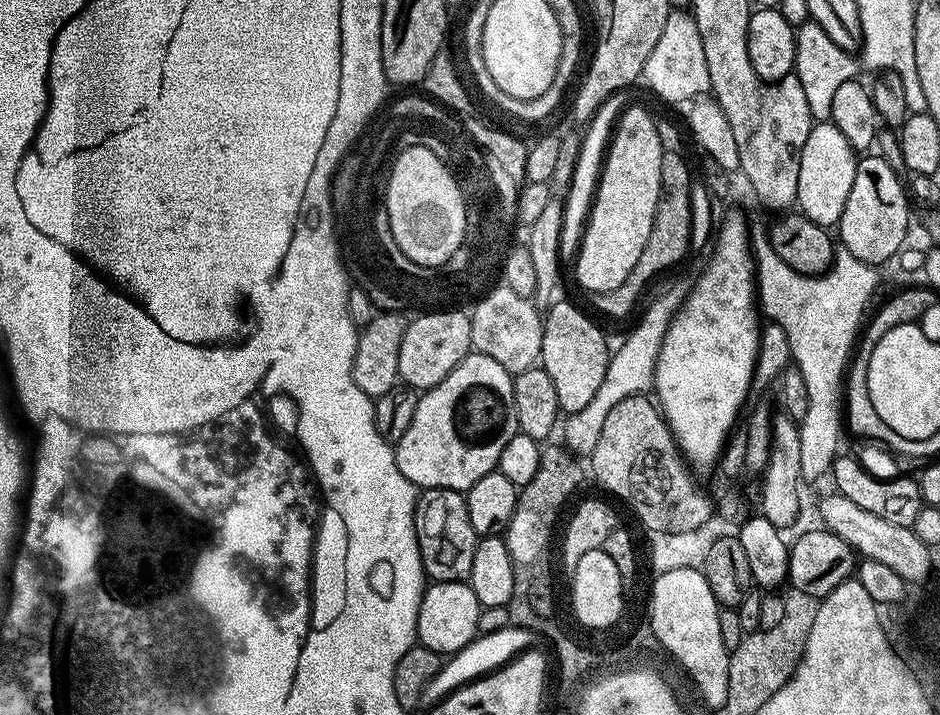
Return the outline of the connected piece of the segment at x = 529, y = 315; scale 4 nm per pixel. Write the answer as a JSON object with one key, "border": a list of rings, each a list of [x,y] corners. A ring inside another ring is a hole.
{"border":[[[507,286],[493,287],[491,291],[475,301],[471,309],[472,348],[486,354],[513,374],[537,367],[542,350],[544,321],[539,307],[529,297],[514,294]]]}

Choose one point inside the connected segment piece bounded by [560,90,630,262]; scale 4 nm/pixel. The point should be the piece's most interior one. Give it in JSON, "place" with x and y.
{"place":[581,193]}

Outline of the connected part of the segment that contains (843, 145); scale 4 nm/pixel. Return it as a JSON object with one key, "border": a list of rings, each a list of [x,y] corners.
{"border":[[[830,122],[813,123],[810,134],[806,138],[806,146],[802,146],[802,158],[798,166],[796,204],[806,218],[827,229],[839,225],[842,210],[846,210],[846,198],[850,198],[850,186],[854,186],[857,159],[858,153],[850,146],[850,142],[846,142],[846,137],[842,135],[842,130],[838,130],[838,126]]]}

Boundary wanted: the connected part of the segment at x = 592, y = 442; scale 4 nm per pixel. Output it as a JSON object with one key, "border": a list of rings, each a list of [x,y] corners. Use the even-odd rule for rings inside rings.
{"border":[[[672,288],[664,292],[644,312],[644,317],[632,328],[632,333],[620,344],[620,349],[613,351],[608,357],[608,369],[602,386],[598,386],[598,394],[585,408],[571,413],[563,421],[563,443],[569,452],[577,458],[591,457],[594,446],[598,446],[598,438],[602,438],[602,426],[606,422],[606,414],[622,402],[622,398],[643,396],[653,391],[656,383],[656,360],[660,357],[660,343],[668,329],[668,323],[686,299],[685,289]]]}

